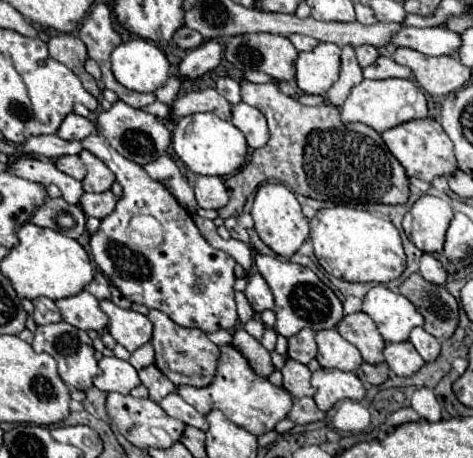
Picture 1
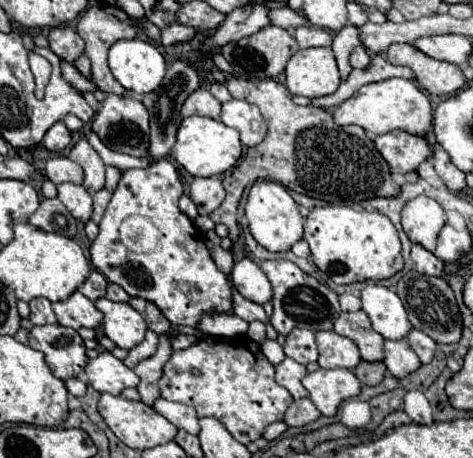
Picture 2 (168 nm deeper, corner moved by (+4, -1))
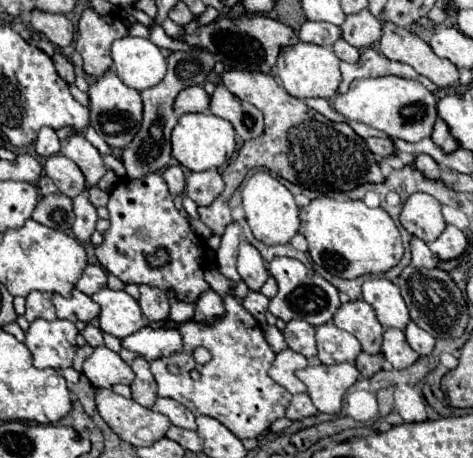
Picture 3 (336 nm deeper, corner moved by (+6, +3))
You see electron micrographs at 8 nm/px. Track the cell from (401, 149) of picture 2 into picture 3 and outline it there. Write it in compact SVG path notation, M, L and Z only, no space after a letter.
M368 138L366 144L376 158L386 158L386 156L392 156L396 152L394 142L390 138Z

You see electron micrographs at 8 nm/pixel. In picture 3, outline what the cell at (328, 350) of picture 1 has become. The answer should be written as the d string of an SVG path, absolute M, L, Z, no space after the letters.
M332 322L316 328L316 344L320 362L328 366L340 362L354 362L356 356L362 352L360 342L350 332L340 330Z

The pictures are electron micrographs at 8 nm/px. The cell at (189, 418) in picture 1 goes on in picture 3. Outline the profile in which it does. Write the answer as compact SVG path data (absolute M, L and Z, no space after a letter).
M156 398L152 410L168 416L174 426L180 426L180 428L186 428L186 430L196 430L194 414L184 404L176 402L172 398Z

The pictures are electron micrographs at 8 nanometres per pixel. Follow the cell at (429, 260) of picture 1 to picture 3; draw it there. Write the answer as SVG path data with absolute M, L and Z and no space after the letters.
M412 238L410 240L410 248L412 248L412 266L416 266L416 268L436 268L436 264L438 264L438 258L430 252L430 248L426 246L426 242L424 240L420 240L420 238Z

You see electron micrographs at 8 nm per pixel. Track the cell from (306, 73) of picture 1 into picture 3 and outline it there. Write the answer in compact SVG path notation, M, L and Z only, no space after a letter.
M298 42L292 48L282 48L280 56L278 56L278 76L282 86L286 88L288 94L296 96L296 98L312 98L312 96L320 96L320 98L330 98L336 94L338 84L340 84L340 68L338 68L340 60L334 54L334 50L330 46L318 46L318 44L306 44L306 42Z

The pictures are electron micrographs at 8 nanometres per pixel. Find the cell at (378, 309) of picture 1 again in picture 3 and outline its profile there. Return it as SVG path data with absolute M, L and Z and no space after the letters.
M368 278L362 284L362 298L374 308L378 322L384 328L404 330L410 322L408 308L396 284L386 278Z

